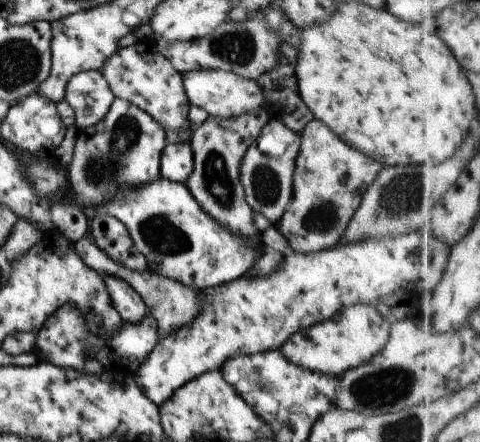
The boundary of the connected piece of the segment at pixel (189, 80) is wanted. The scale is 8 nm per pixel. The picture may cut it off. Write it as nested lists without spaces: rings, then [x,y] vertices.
[[[194,70],[181,75],[184,93],[190,106],[204,109],[209,116],[229,118],[267,106],[264,92],[255,80],[249,80],[224,70]]]

